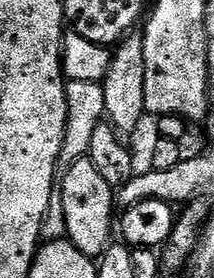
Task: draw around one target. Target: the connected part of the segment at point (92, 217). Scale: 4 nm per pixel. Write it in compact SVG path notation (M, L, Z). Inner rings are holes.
M87 157L76 161L66 171L60 175L60 194L64 205L64 221L68 225L66 238L70 241L70 246L80 249L80 253L91 257L100 257L106 252L106 248L112 242L112 236L116 231L116 191L115 188L104 181L104 176L92 165L92 161Z

